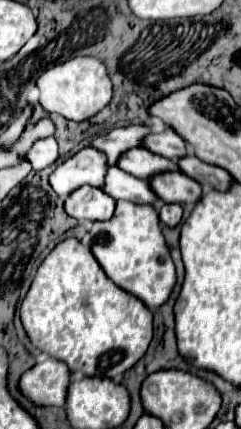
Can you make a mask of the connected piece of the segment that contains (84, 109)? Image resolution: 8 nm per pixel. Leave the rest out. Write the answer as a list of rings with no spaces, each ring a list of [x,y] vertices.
[[[74,57],[54,65],[38,79],[40,105],[48,113],[58,113],[70,121],[84,121],[102,111],[112,99],[112,81],[106,73],[106,65],[94,57]]]

